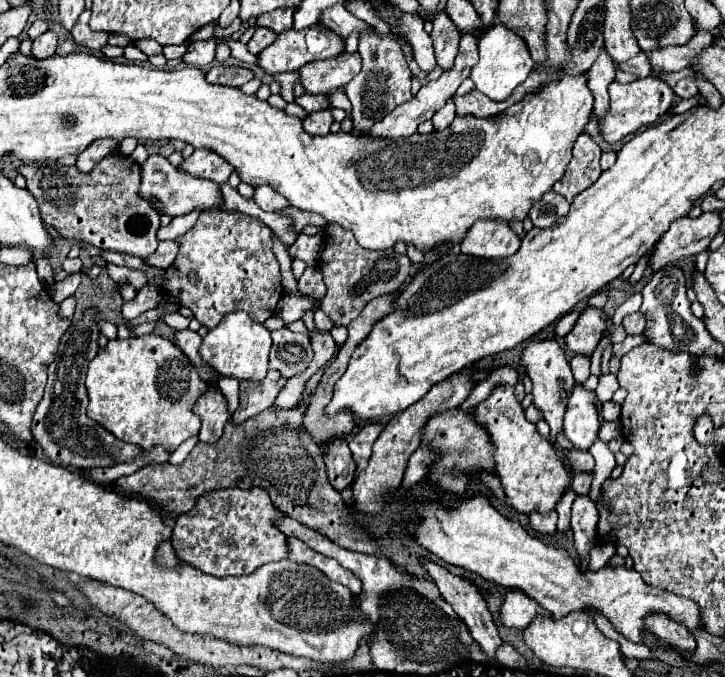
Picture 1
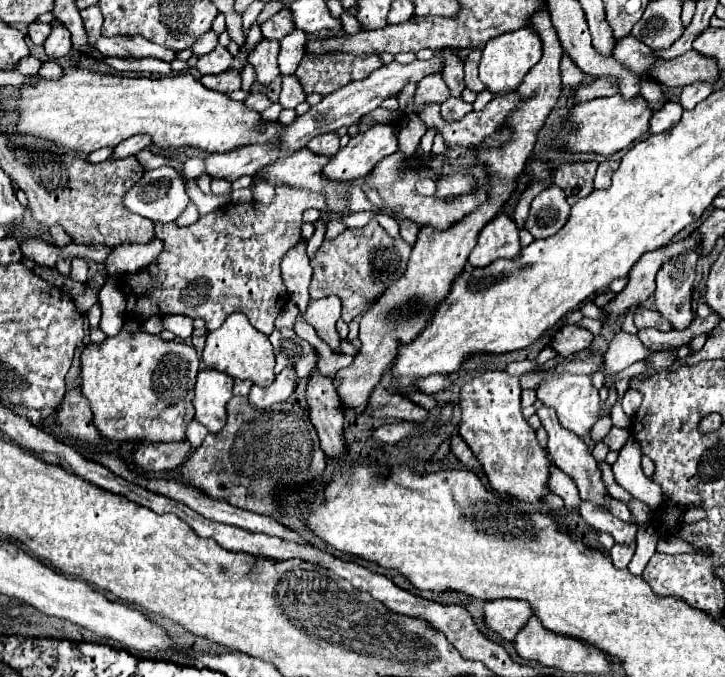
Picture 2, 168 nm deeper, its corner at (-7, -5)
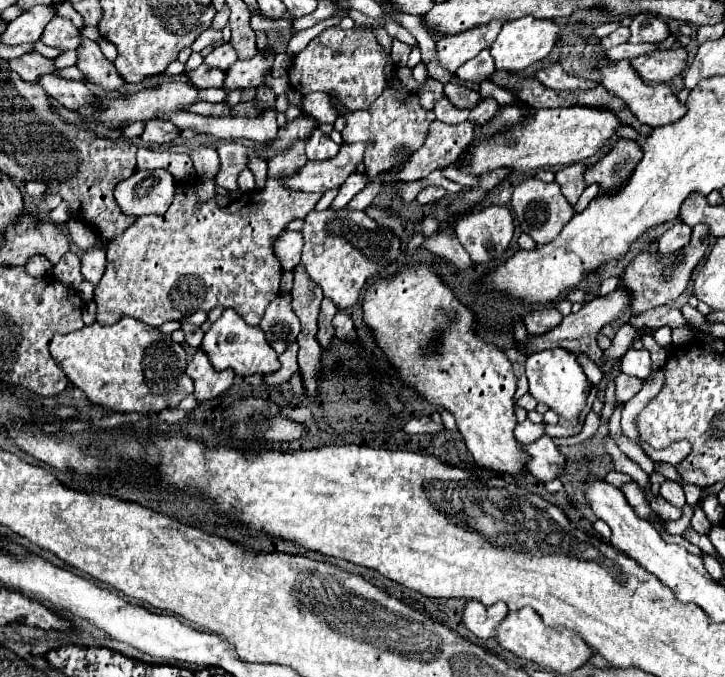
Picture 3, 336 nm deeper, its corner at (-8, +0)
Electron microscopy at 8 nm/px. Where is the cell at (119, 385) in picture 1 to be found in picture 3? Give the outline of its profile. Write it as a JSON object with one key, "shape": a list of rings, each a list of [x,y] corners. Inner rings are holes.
{"shape":[[[121,317],[113,325],[85,325],[79,331],[67,335],[55,335],[49,345],[51,357],[59,363],[67,379],[79,387],[87,399],[97,405],[115,409],[119,413],[157,413],[165,407],[175,407],[183,397],[193,393],[191,377],[185,373],[187,355],[179,343],[171,341],[171,335],[161,333],[155,327],[149,327],[133,317]]]}

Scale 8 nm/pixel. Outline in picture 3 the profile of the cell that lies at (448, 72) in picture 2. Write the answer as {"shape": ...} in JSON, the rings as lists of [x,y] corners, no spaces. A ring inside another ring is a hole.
{"shape":[[[447,83],[443,91],[445,91],[445,97],[457,109],[473,109],[481,101],[481,95],[477,91],[471,91],[467,87],[459,87],[459,85],[453,85],[453,83]]]}

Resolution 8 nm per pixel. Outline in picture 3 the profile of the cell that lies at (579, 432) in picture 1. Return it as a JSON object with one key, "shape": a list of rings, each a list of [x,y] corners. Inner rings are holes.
{"shape":[[[555,347],[529,355],[525,363],[525,377],[529,381],[529,393],[537,399],[537,403],[549,405],[553,411],[557,411],[557,415],[565,419],[577,419],[579,413],[585,409],[587,395],[589,395],[587,387],[591,387],[591,383],[587,381],[575,355],[571,355],[569,351]]]}

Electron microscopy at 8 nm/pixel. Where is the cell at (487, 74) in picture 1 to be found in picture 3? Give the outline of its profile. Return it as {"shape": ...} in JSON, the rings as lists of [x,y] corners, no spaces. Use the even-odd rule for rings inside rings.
{"shape":[[[527,15],[523,19],[515,19],[511,23],[505,23],[499,37],[491,45],[491,55],[495,59],[495,67],[515,73],[515,71],[529,67],[535,61],[545,59],[555,45],[557,35],[559,35],[559,27],[549,19],[531,19],[531,15]]]}

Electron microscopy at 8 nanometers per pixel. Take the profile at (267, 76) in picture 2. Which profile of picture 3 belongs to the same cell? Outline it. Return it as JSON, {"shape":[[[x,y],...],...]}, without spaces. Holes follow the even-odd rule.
{"shape":[[[257,53],[249,61],[237,61],[225,71],[225,81],[223,89],[225,91],[235,91],[235,89],[249,89],[249,87],[259,87],[259,85],[269,85],[275,95],[283,95],[289,89],[287,79],[275,79],[271,77],[271,65],[273,65],[275,53],[265,57],[263,53]]]}

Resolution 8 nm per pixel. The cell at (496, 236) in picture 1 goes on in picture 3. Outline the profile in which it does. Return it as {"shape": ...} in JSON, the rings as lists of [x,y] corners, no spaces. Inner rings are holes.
{"shape":[[[499,205],[471,211],[455,223],[455,235],[473,263],[489,263],[501,257],[513,239],[513,231],[513,215]]]}

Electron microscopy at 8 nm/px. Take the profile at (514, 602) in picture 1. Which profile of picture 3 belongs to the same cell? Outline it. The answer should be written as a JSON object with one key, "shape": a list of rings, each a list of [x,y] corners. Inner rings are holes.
{"shape":[[[467,601],[461,613],[461,621],[479,639],[489,639],[495,635],[495,627],[503,621],[505,615],[507,615],[507,607],[503,603],[485,607],[479,601]]]}

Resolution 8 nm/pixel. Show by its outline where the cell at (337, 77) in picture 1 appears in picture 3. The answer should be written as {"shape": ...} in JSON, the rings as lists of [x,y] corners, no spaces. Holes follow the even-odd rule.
{"shape":[[[329,27],[321,31],[303,51],[293,57],[289,69],[289,83],[301,95],[323,91],[339,99],[339,103],[347,111],[367,109],[387,87],[385,67],[389,57],[385,49],[379,45],[375,35],[365,27],[341,29]]]}

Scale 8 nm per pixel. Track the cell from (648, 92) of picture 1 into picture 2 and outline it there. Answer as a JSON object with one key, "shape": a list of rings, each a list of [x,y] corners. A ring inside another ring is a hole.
{"shape":[[[616,94],[608,98],[602,96],[588,102],[580,102],[574,106],[572,120],[568,120],[556,144],[572,152],[598,152],[610,156],[622,148],[628,148],[634,140],[644,136],[650,128],[652,114],[654,110],[642,96],[634,96],[634,100],[626,100]]]}

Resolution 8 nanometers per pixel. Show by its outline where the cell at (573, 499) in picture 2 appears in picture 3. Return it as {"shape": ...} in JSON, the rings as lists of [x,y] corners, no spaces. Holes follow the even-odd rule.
{"shape":[[[543,435],[541,439],[523,445],[523,451],[529,455],[527,461],[527,471],[537,477],[539,481],[551,481],[557,479],[559,473],[563,471],[565,457],[559,453],[559,449],[553,445],[549,435]]]}

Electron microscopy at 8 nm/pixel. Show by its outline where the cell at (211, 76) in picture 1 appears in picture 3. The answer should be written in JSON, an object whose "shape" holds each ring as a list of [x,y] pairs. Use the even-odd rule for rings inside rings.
{"shape":[[[205,63],[193,71],[185,71],[185,75],[189,77],[191,85],[199,87],[199,89],[209,89],[209,87],[221,87],[225,73],[215,69],[215,67],[207,67]]]}

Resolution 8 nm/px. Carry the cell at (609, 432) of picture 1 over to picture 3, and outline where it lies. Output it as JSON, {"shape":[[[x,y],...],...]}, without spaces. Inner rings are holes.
{"shape":[[[611,471],[611,473],[605,477],[605,481],[607,481],[607,483],[611,483],[613,487],[621,489],[625,483],[631,483],[633,479],[631,479],[629,475],[625,475],[625,473],[617,473],[617,471]]]}

